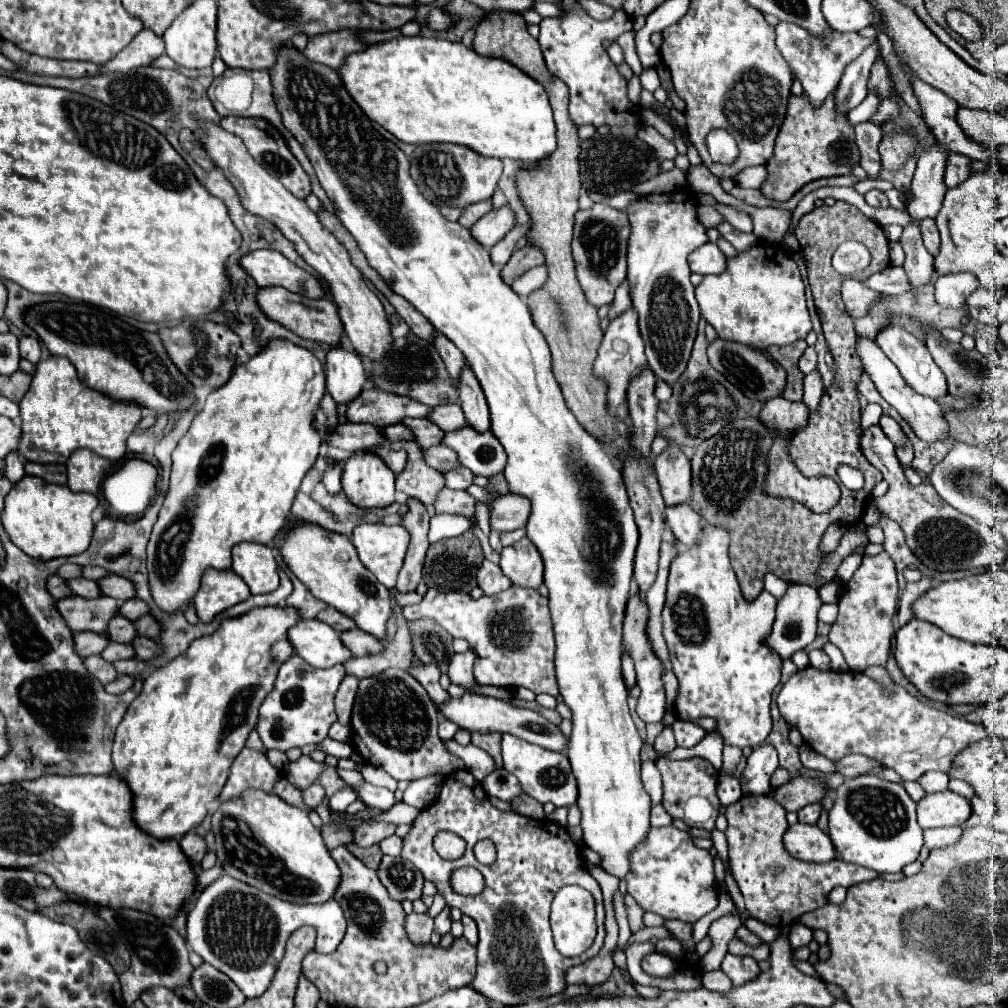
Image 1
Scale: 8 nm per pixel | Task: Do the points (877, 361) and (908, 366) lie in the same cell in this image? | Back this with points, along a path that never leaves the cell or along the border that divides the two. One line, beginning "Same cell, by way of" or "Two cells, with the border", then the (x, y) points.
Two cells, with the border (876, 342), (879, 348), (887, 355), (887, 358), (899, 369), (903, 380), (915, 392), (938, 401)

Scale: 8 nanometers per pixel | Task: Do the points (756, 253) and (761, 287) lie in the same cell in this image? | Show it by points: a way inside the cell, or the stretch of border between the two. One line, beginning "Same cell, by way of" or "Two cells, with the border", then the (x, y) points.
Same cell, by way of (760, 281)

